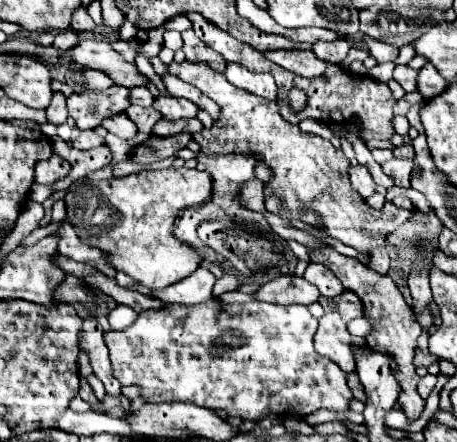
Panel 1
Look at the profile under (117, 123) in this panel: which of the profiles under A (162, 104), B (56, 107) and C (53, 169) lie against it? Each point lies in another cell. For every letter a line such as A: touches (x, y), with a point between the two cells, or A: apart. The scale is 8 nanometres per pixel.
A: apart
B: apart
C: apart

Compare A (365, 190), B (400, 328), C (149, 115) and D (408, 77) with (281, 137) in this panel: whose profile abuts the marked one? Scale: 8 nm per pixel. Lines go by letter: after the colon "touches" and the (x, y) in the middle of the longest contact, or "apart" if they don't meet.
A: touches (352, 186)
B: touches (377, 272)
C: apart
D: apart

